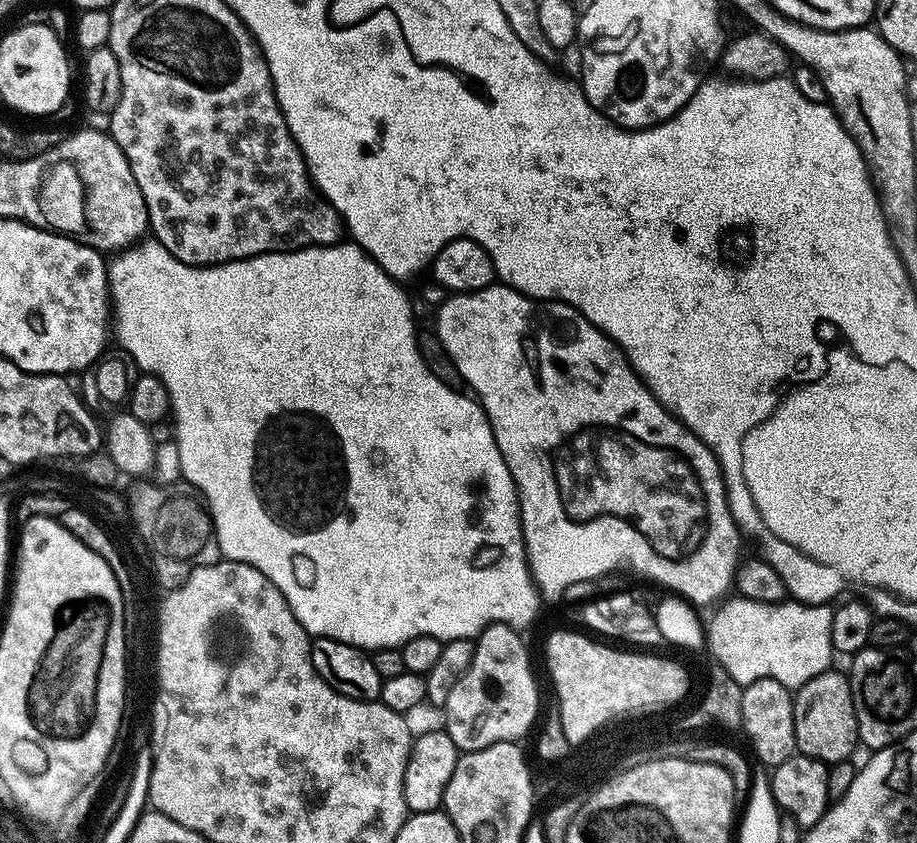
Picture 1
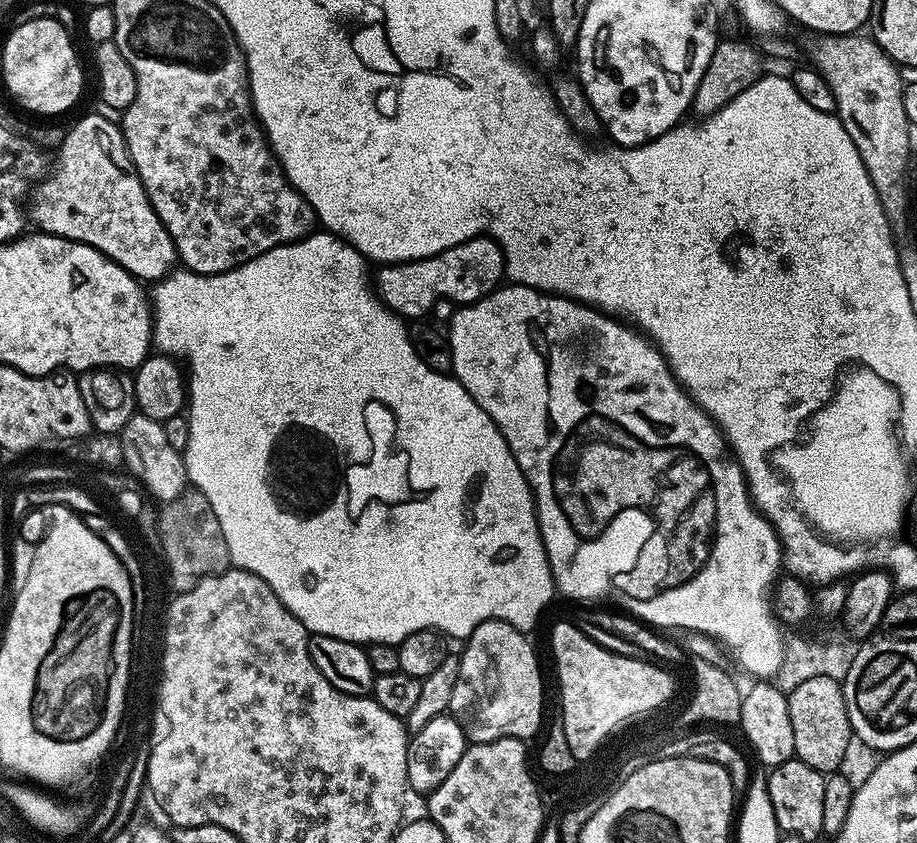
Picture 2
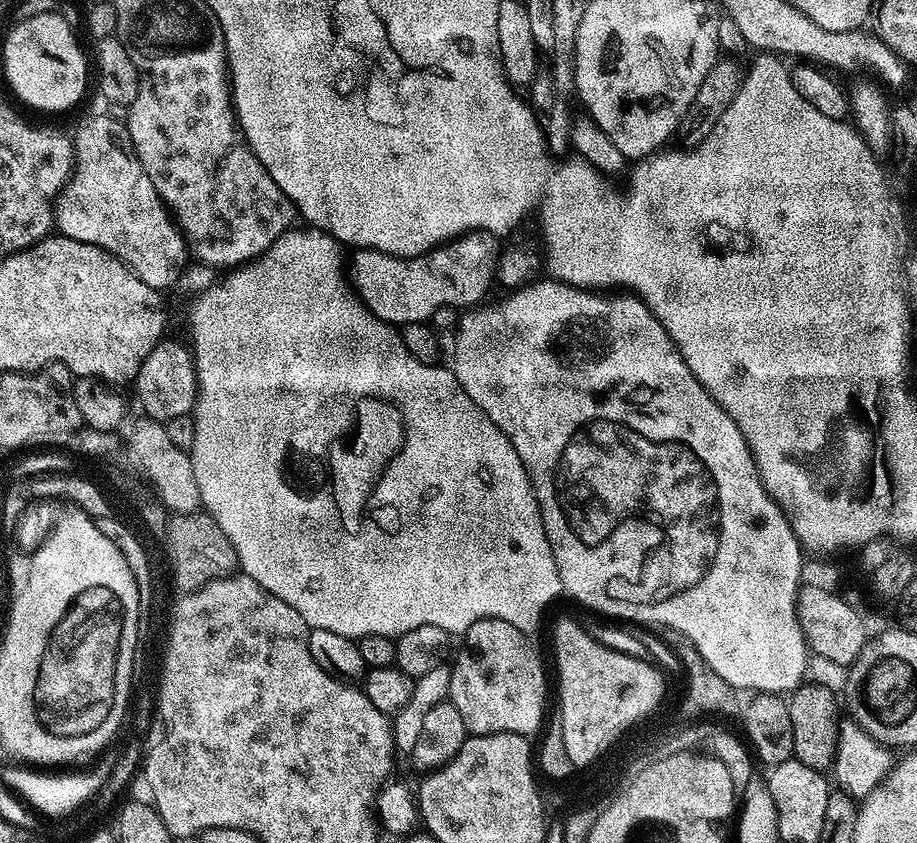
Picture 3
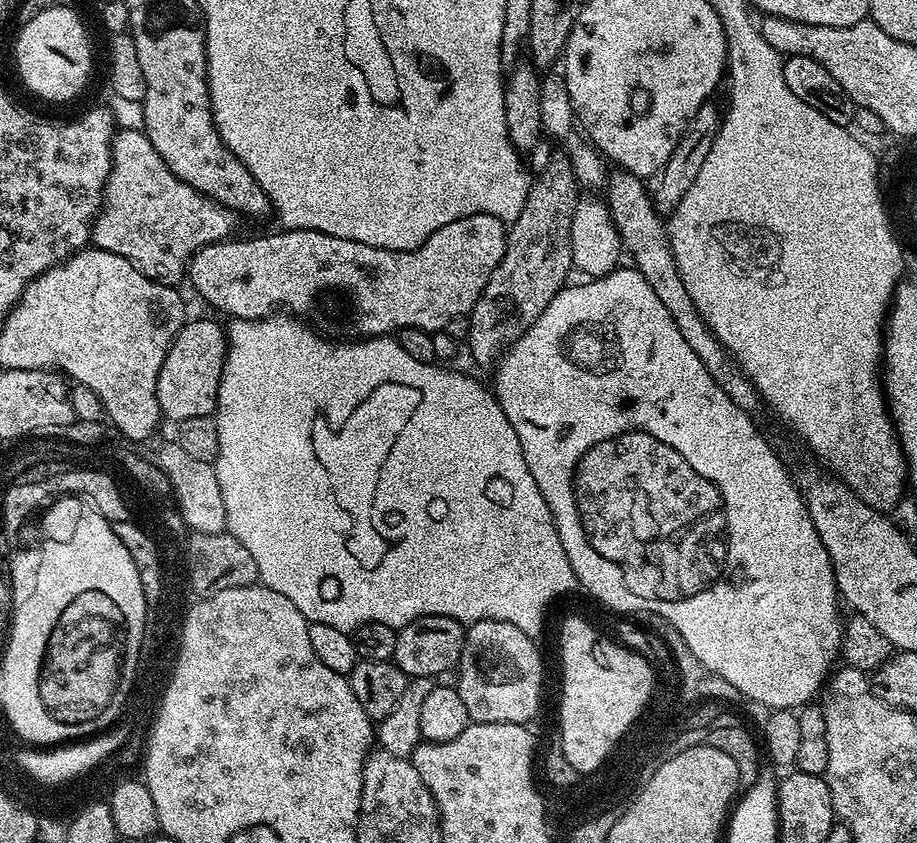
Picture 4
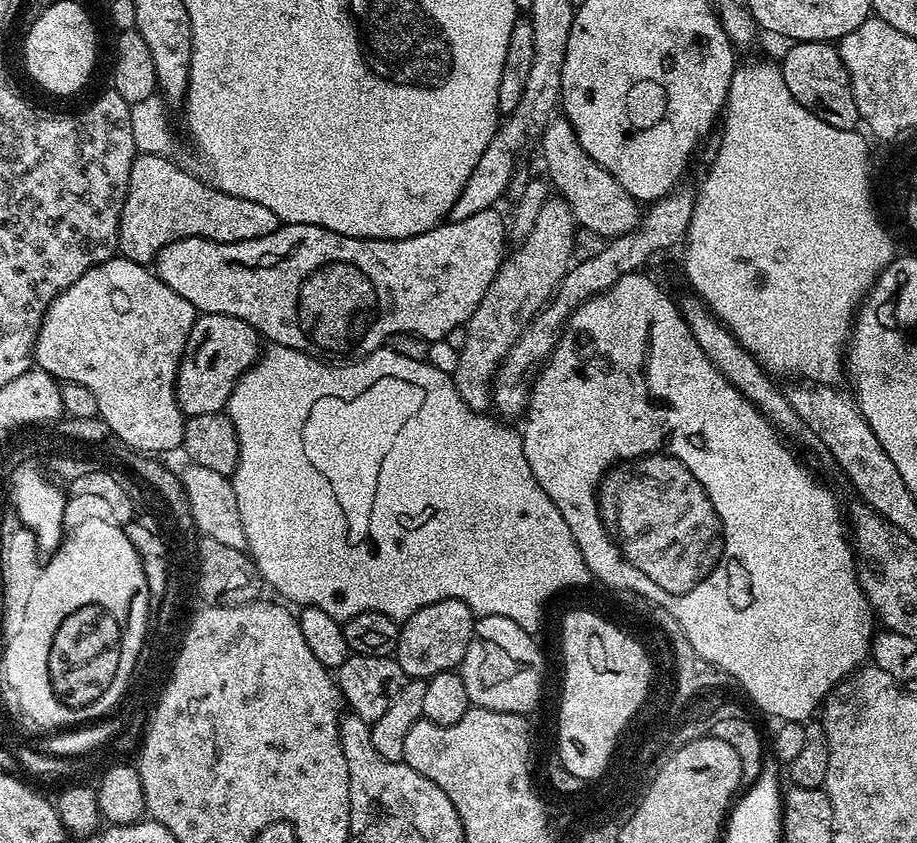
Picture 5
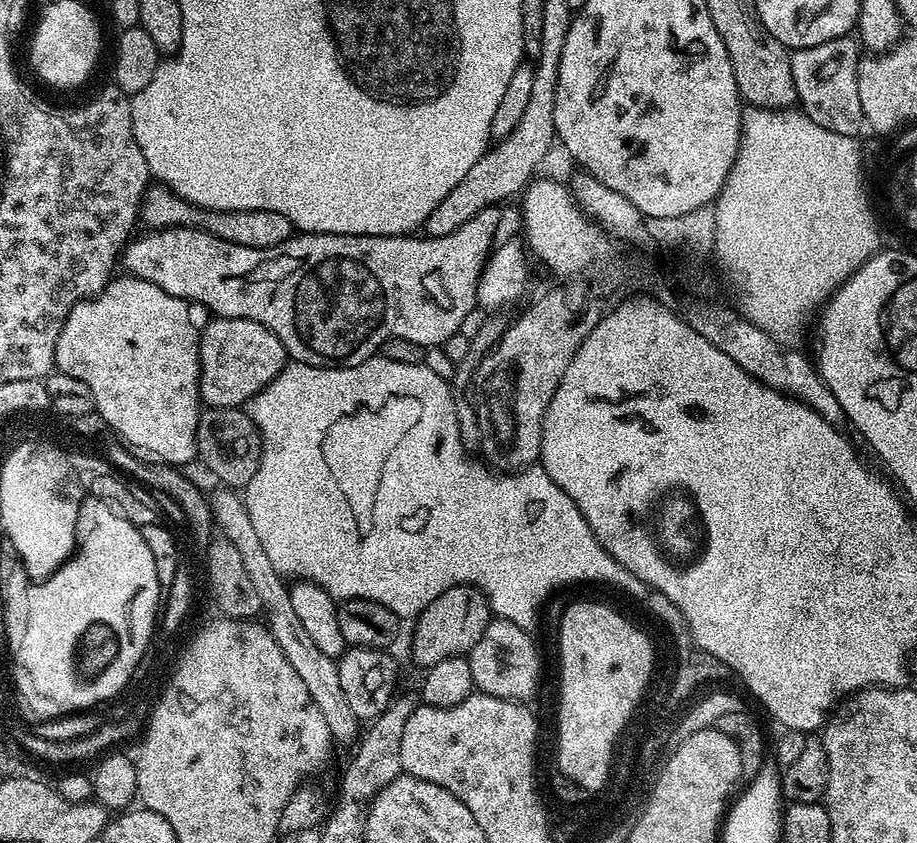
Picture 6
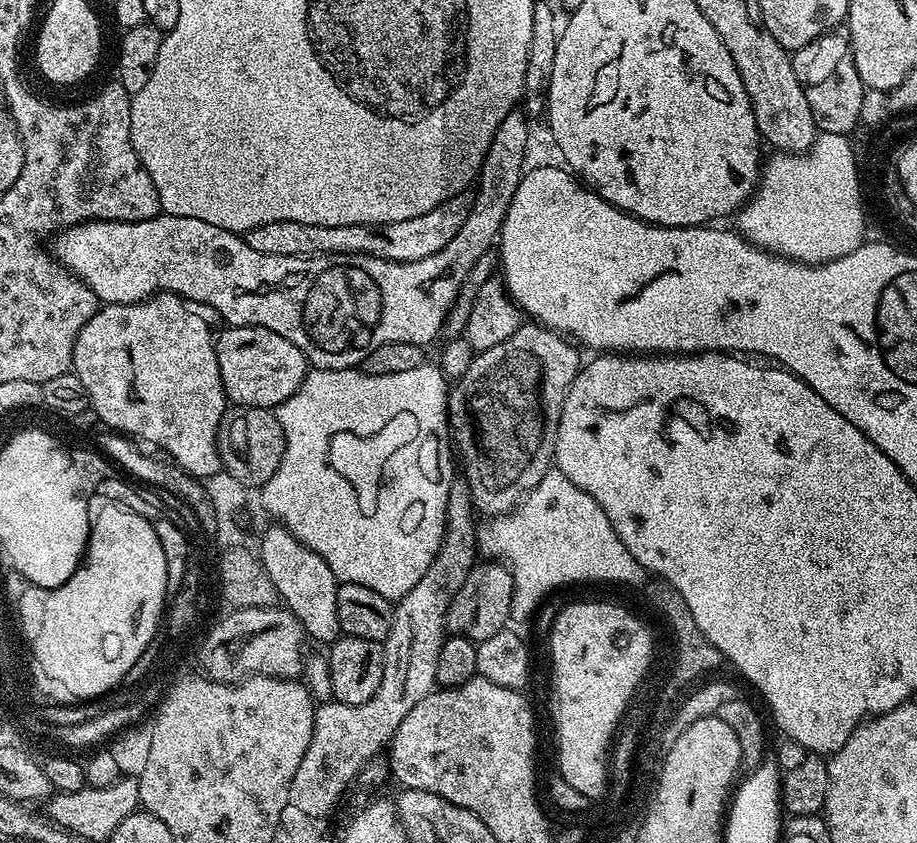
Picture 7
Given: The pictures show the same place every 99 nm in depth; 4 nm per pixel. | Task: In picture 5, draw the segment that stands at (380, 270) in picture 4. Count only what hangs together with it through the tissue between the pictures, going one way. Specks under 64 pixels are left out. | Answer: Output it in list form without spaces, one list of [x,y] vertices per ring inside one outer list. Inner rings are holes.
[[[495,207],[486,210],[478,210],[470,218],[461,220],[448,220],[441,222],[436,227],[418,234],[414,238],[402,238],[401,240],[363,240],[362,238],[350,238],[346,234],[338,234],[334,230],[326,230],[322,226],[310,226],[309,224],[286,224],[281,223],[274,234],[266,234],[266,238],[250,238],[250,242],[214,242],[206,238],[182,238],[167,244],[154,261],[154,271],[166,286],[170,286],[186,302],[193,304],[197,313],[213,312],[214,314],[226,314],[230,318],[242,318],[256,332],[260,333],[265,341],[272,344],[281,344],[290,350],[306,352],[309,356],[327,358],[332,362],[351,362],[368,356],[375,348],[385,347],[388,339],[399,332],[409,332],[429,342],[443,341],[454,330],[454,326],[467,325],[468,319],[478,310],[478,302],[486,294],[490,282],[498,274],[500,265],[506,255],[506,220],[496,213]]]

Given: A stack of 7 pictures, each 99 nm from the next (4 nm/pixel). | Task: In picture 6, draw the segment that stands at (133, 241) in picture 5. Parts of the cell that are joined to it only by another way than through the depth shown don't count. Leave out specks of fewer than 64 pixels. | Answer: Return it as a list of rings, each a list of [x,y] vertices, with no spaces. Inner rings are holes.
[[[163,186],[149,187],[144,195],[142,205],[143,223],[148,223],[147,227],[152,230],[161,228],[203,228],[211,236],[222,238],[226,242],[234,242],[238,246],[250,246],[251,248],[273,248],[282,242],[286,242],[294,235],[294,229],[290,218],[285,218],[283,214],[274,214],[274,210],[238,210],[237,212],[210,212],[207,208],[199,208],[190,202],[183,200],[181,196],[175,196],[170,189]]]

